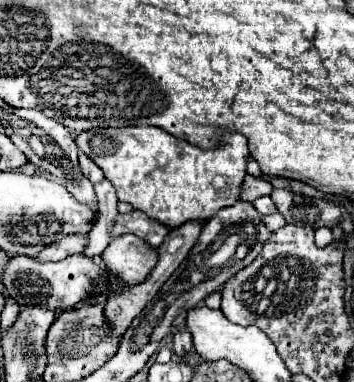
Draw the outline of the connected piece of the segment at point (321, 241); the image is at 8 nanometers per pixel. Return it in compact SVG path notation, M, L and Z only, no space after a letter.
M327 227L317 228L314 232L314 238L315 244L320 248L327 246L334 240L331 230Z

